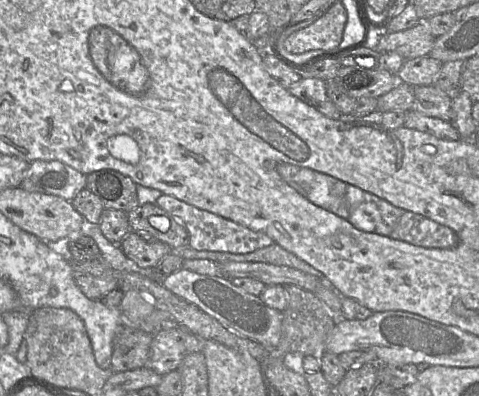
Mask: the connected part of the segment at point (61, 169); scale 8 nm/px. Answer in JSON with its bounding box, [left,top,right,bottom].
[19,160,87,201]

